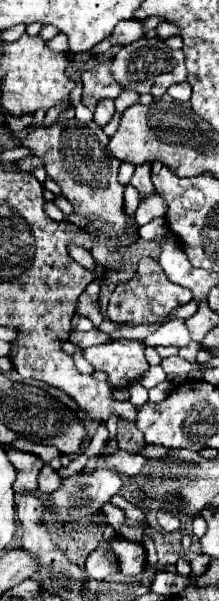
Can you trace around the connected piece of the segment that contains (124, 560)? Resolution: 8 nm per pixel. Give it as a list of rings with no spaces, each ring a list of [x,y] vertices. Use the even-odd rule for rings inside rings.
[[[115,536],[111,540],[111,550],[121,574],[137,576],[145,568],[145,548],[141,542],[129,542],[121,536]]]

